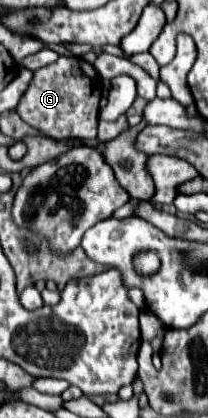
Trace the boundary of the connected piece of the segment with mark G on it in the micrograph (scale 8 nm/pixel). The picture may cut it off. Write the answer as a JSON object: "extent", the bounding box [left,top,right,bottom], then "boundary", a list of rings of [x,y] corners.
{"extent":[17,57,101,141],"boundary":[[[59,57],[59,61],[35,71],[33,81],[17,105],[17,113],[39,133],[63,141],[81,139],[93,141],[97,137],[97,113],[101,99],[101,79],[91,63],[81,57]]]}

